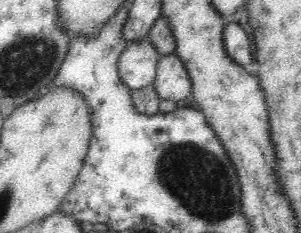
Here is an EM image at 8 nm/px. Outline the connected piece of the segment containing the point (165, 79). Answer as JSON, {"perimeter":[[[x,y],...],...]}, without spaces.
{"perimeter":[[[176,53],[159,58],[152,85],[162,101],[174,101],[179,105],[189,103],[192,83]]]}

